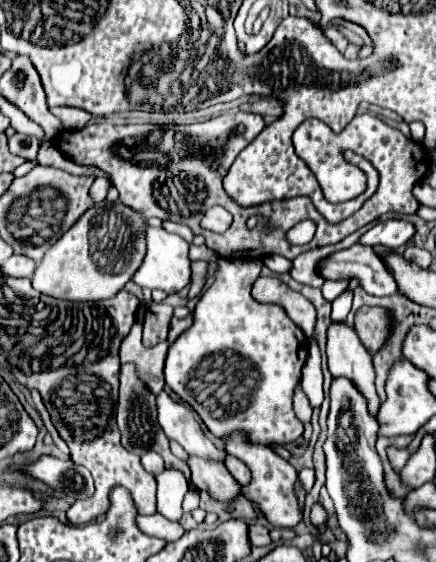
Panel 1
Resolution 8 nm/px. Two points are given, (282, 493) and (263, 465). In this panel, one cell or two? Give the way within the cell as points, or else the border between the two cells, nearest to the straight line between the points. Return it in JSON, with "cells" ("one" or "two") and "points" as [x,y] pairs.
{"cells":"one","points":[[262,482]]}

